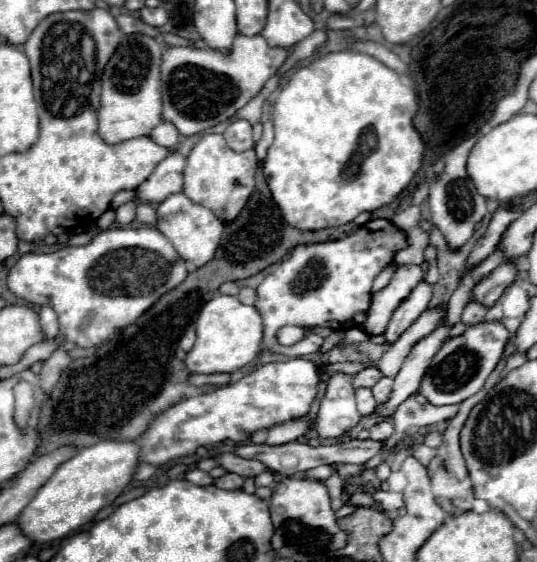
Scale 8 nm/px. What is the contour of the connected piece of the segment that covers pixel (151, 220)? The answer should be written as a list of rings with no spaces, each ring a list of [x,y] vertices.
[[[139,204],[137,206],[137,220],[143,222],[143,224],[155,224],[157,222],[157,216],[155,216],[155,208],[151,204]]]

